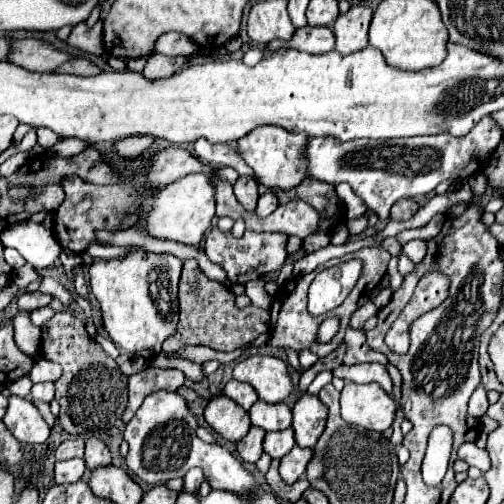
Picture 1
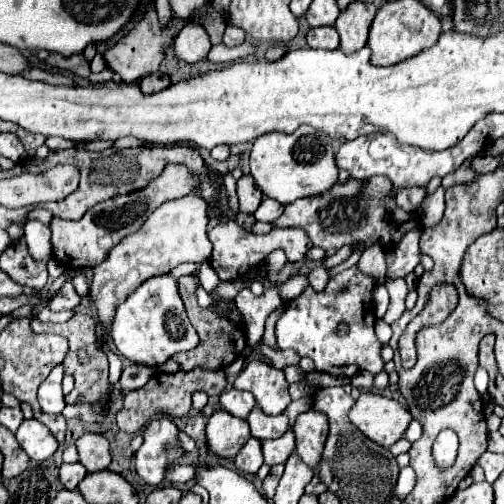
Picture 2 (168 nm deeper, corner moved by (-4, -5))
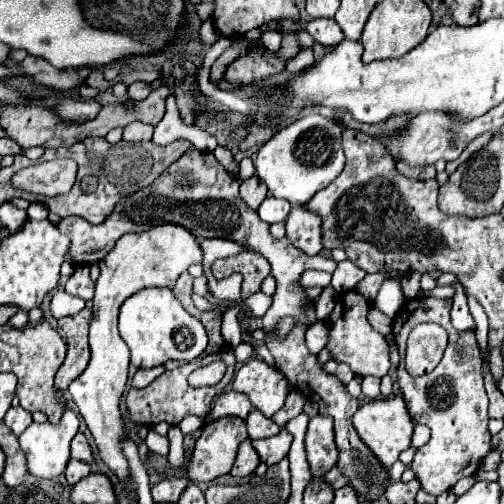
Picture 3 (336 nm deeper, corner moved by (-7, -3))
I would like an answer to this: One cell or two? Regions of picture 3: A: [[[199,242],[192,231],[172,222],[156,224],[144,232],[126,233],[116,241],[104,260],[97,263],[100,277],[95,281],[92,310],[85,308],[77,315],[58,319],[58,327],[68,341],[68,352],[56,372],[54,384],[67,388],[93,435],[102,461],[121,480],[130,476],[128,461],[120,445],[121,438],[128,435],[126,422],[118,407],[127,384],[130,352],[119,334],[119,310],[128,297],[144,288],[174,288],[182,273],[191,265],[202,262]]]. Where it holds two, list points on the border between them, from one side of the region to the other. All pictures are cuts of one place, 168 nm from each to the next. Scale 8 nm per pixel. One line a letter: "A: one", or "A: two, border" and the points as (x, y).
A: two, border (91, 310), (92, 318), (88, 328), (90, 358), (85, 368), (66, 387)

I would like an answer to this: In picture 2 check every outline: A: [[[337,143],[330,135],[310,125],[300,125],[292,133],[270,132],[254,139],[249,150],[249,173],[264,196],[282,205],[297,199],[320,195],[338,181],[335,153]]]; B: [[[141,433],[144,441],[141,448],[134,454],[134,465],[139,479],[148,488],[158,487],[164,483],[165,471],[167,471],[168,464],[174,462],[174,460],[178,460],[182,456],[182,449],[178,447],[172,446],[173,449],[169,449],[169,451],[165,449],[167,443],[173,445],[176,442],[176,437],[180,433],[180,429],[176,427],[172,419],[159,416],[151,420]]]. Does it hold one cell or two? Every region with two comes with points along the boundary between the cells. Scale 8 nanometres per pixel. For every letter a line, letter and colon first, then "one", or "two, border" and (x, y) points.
A: one
B: one

